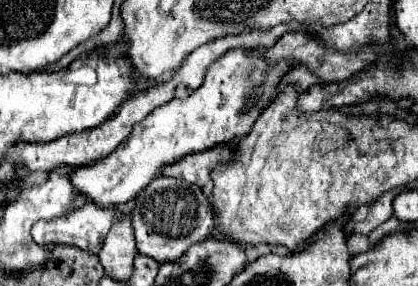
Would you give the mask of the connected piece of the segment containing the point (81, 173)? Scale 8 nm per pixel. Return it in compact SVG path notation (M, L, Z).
M245 48L229 50L211 64L205 82L197 92L155 108L155 112L151 112L143 122L135 124L131 136L109 156L93 164L73 168L69 172L73 192L107 208L131 202L137 192L151 182L151 178L161 176L163 166L173 164L185 154L211 150L233 138L247 136L259 114L273 102L277 86L293 68L295 64L291 60L269 64L257 52L251 54Z

